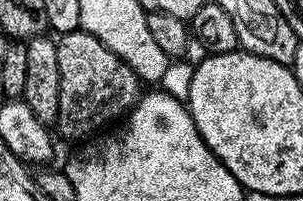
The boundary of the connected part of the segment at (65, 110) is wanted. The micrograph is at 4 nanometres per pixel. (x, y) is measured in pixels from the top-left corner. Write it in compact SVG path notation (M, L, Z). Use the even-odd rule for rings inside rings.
M84 29L73 30L70 34L62 34L56 39L59 56L59 116L55 123L58 135L65 138L81 138L84 134L96 135L100 126L108 124L112 118L120 119L128 115L137 105L143 93L143 82L136 71L132 70L119 56Z

